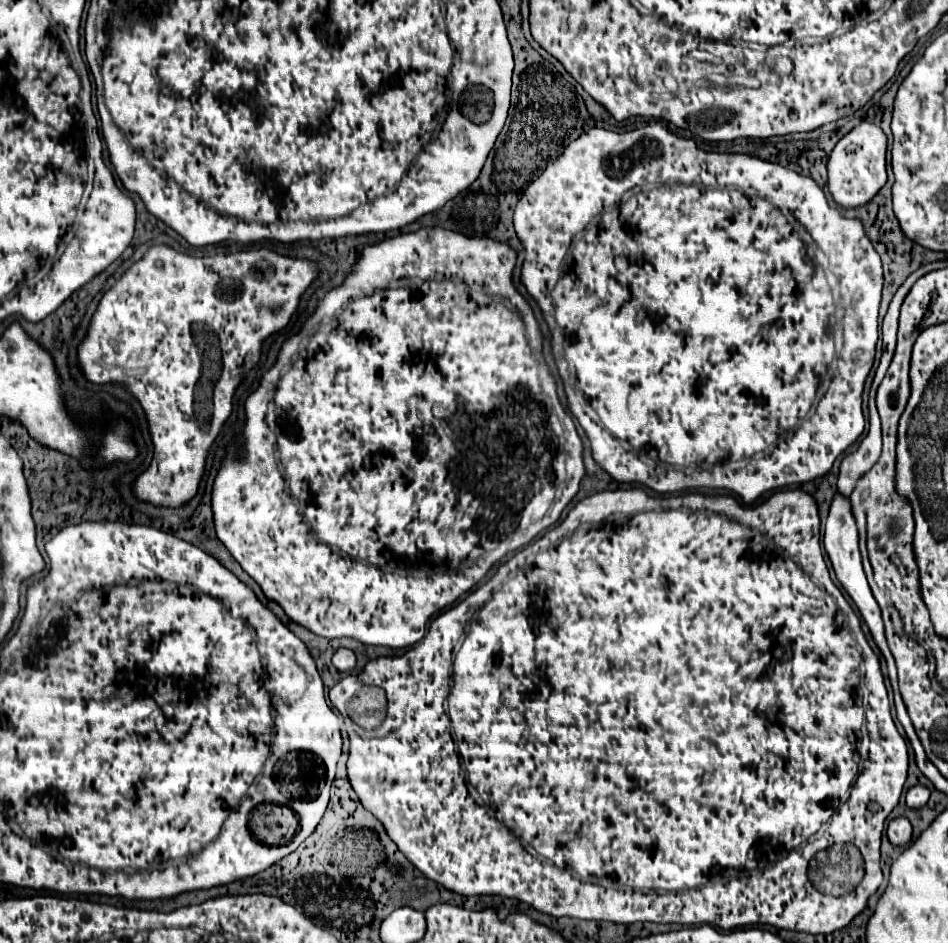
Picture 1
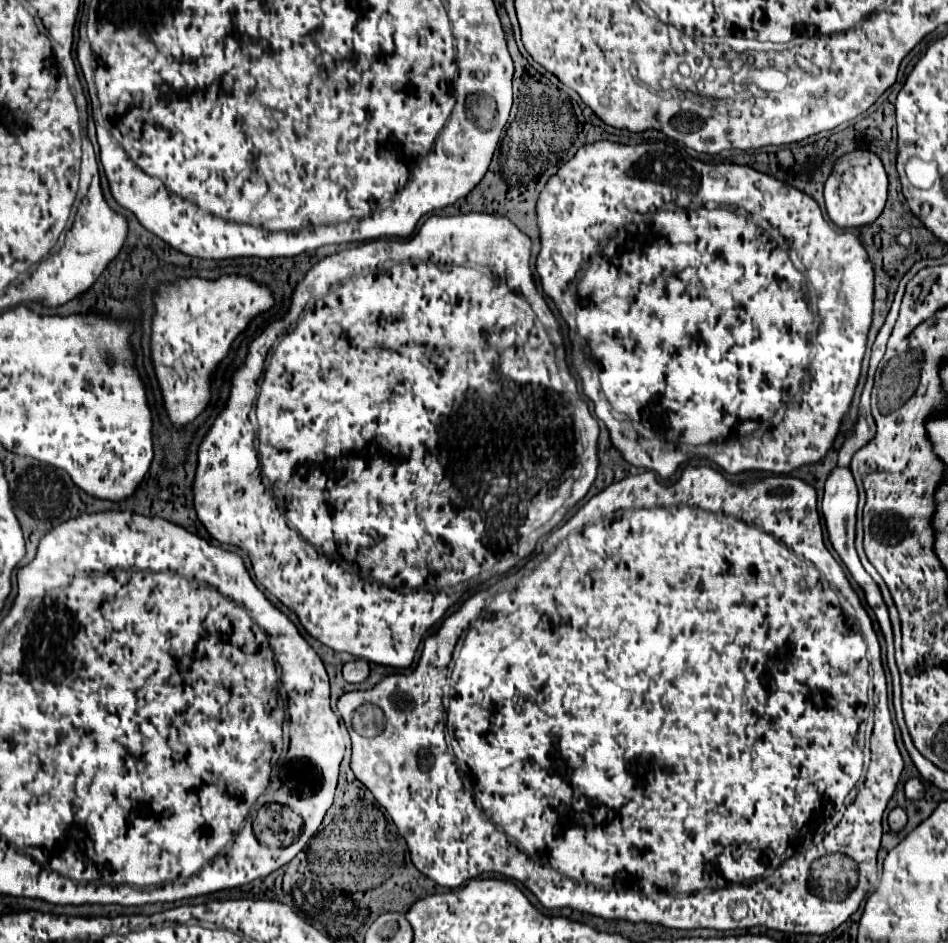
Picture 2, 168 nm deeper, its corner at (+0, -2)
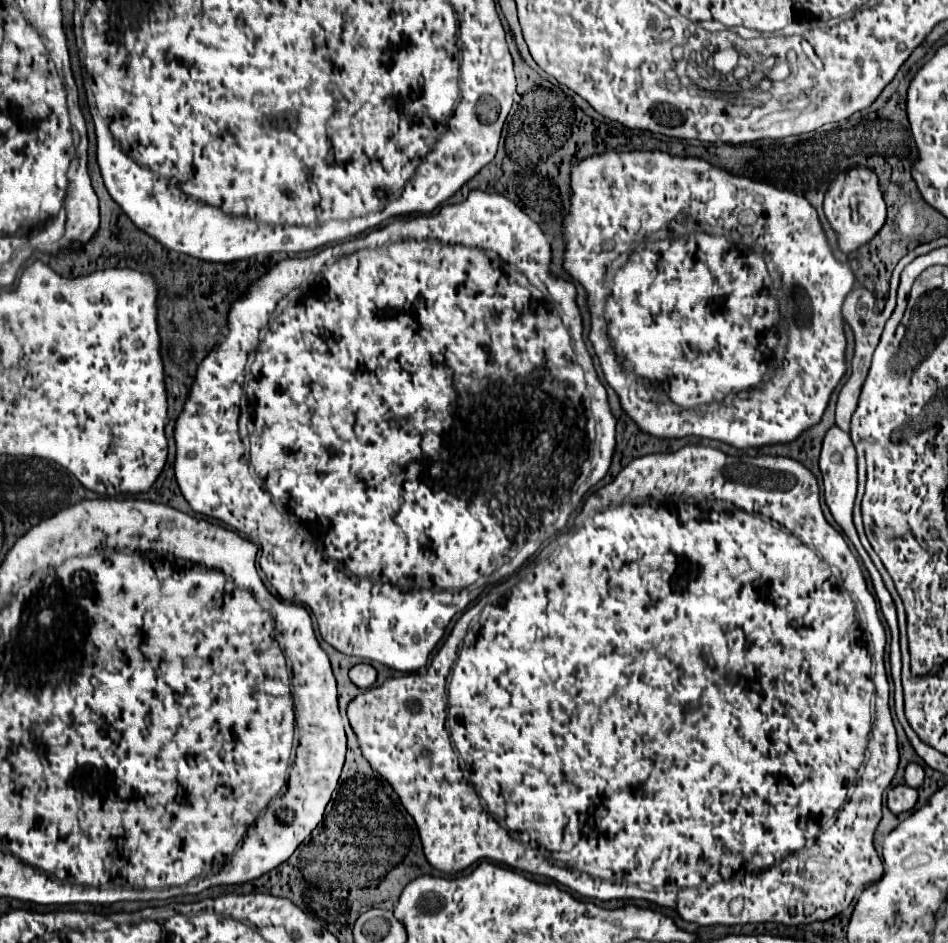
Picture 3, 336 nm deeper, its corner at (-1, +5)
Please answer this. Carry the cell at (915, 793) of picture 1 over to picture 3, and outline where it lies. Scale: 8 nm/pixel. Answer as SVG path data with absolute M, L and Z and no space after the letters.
M907 764L905 768L905 782L913 788L919 788L923 784L923 768L919 764Z

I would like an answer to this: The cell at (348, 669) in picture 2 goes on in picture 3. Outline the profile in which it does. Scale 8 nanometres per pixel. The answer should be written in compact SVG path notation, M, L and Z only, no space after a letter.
M359 664L359 666L351 668L349 676L351 676L353 684L357 684L361 690L373 688L373 684L375 684L375 680L377 680L377 672L375 672L375 668L369 666L369 664Z

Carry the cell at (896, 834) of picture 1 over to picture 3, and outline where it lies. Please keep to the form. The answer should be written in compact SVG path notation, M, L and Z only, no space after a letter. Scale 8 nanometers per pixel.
M899 784L891 788L891 792L887 794L887 806L893 814L909 812L915 806L915 802L917 802L917 790L907 784Z

